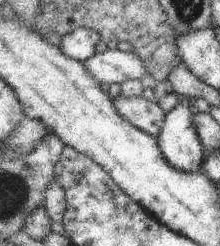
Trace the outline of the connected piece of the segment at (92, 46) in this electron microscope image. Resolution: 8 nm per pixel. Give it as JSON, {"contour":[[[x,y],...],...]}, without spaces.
{"contour":[[[80,27],[74,32],[62,35],[57,45],[70,58],[84,62],[96,54],[96,46],[100,44],[100,40],[104,42],[97,30]]]}

